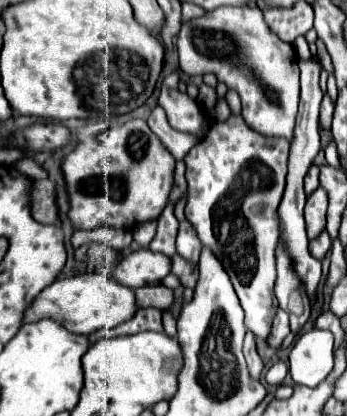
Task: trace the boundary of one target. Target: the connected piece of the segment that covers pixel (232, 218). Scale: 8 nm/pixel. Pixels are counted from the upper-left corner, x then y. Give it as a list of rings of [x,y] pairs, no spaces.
[[[242,116],[216,122],[184,158],[188,198],[186,218],[194,226],[202,246],[212,250],[228,272],[232,286],[246,312],[246,328],[266,342],[278,310],[274,298],[278,204],[286,182],[290,142],[286,138],[266,138],[250,130]]]

